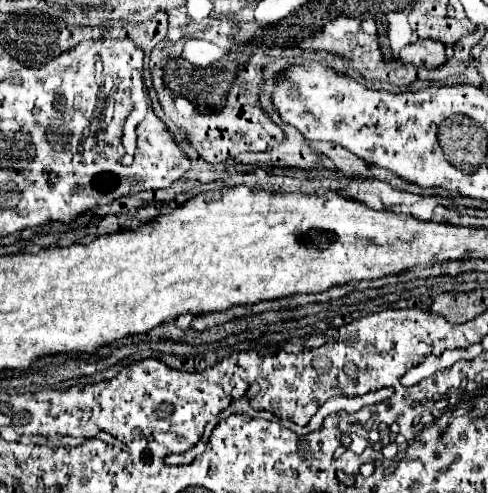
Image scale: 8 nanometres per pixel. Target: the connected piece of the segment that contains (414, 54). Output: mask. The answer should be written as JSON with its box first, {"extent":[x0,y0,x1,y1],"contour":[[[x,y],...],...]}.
{"extent":[398,40,446,70],"contour":[[[420,40],[420,42],[408,44],[400,50],[398,60],[404,64],[424,66],[428,70],[434,70],[446,62],[444,44],[438,40]]]}

